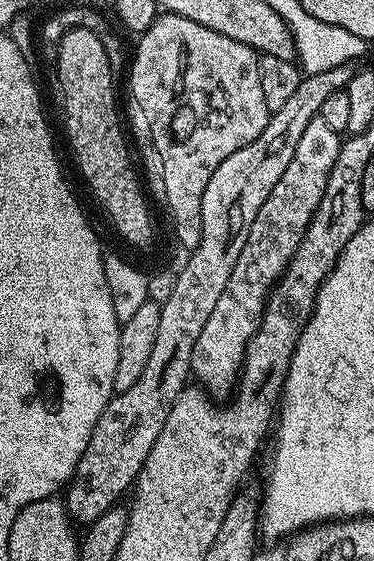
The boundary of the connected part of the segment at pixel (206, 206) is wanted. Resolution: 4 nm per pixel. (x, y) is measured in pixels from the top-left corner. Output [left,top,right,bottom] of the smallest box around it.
[64,61,356,527]

